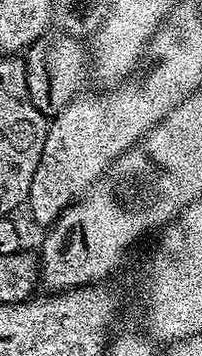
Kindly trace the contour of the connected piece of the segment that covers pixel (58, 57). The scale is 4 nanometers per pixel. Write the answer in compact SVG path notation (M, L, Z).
M48 31L38 37L26 50L27 86L33 99L33 107L50 119L60 113L75 97L78 97L83 85L83 72L89 69L89 57L82 40L62 31Z

